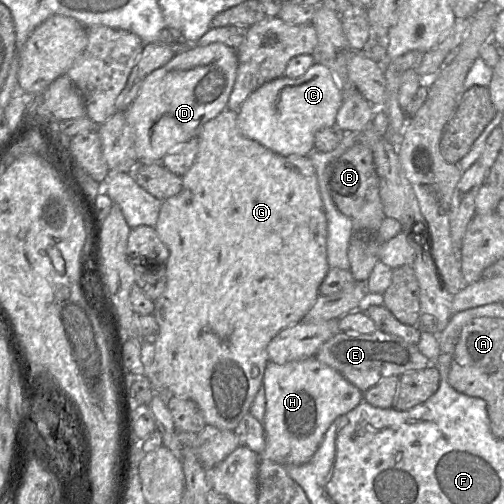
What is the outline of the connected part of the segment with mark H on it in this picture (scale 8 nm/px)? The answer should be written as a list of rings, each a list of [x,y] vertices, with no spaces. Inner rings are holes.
[[[315,357],[284,365],[269,362],[262,385],[266,396],[263,421],[266,446],[260,458],[282,466],[297,466],[308,462],[316,453],[333,421],[364,400],[362,391]]]

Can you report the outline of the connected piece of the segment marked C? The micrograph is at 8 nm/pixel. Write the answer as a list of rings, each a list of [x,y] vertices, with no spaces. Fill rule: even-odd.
[[[315,62],[300,77],[278,77],[255,89],[238,111],[237,125],[246,137],[277,154],[307,155],[315,148],[315,133],[336,122],[343,99],[341,85],[332,70]]]

